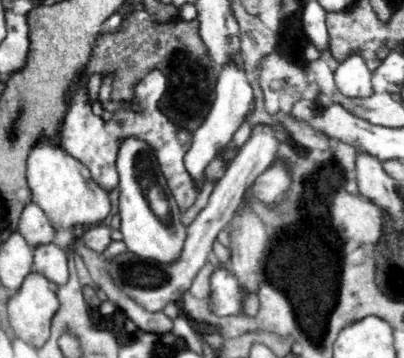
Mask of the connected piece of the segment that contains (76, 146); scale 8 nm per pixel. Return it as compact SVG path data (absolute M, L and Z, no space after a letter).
M80 70L76 74L76 78L72 78L72 86L68 88L68 94L64 94L64 102L68 106L64 122L62 122L62 130L60 130L60 146L64 148L64 152L70 154L72 158L76 158L78 162L82 162L90 170L92 180L100 188L110 192L118 186L116 150L120 150L120 142L124 142L124 138L130 138L130 136L140 138L142 142L148 142L152 146L152 150L156 150L156 158L160 160L160 170L168 182L168 188L170 188L172 196L176 198L180 212L186 212L198 196L196 186L192 186L192 178L188 178L188 172L184 170L184 154L188 152L188 146L192 144L192 132L176 126L158 108L158 102L166 90L164 74L160 70L150 70L136 84L132 104L140 106L142 110L134 112L132 108L118 108L116 112L112 112L110 120L102 120L100 116L96 116L92 112L92 102L88 96L88 78L90 78L90 74L86 70Z

